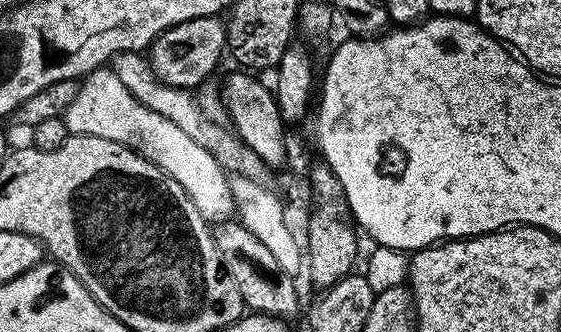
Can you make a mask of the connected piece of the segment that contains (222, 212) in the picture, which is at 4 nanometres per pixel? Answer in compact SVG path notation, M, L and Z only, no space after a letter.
M104 65L91 71L79 85L73 105L66 113L67 130L72 135L105 137L109 141L124 143L136 148L153 165L160 167L164 175L177 181L200 211L202 218L219 223L236 214L226 172L209 149L202 148L193 138L179 129L168 117L147 108L121 83L110 66Z

